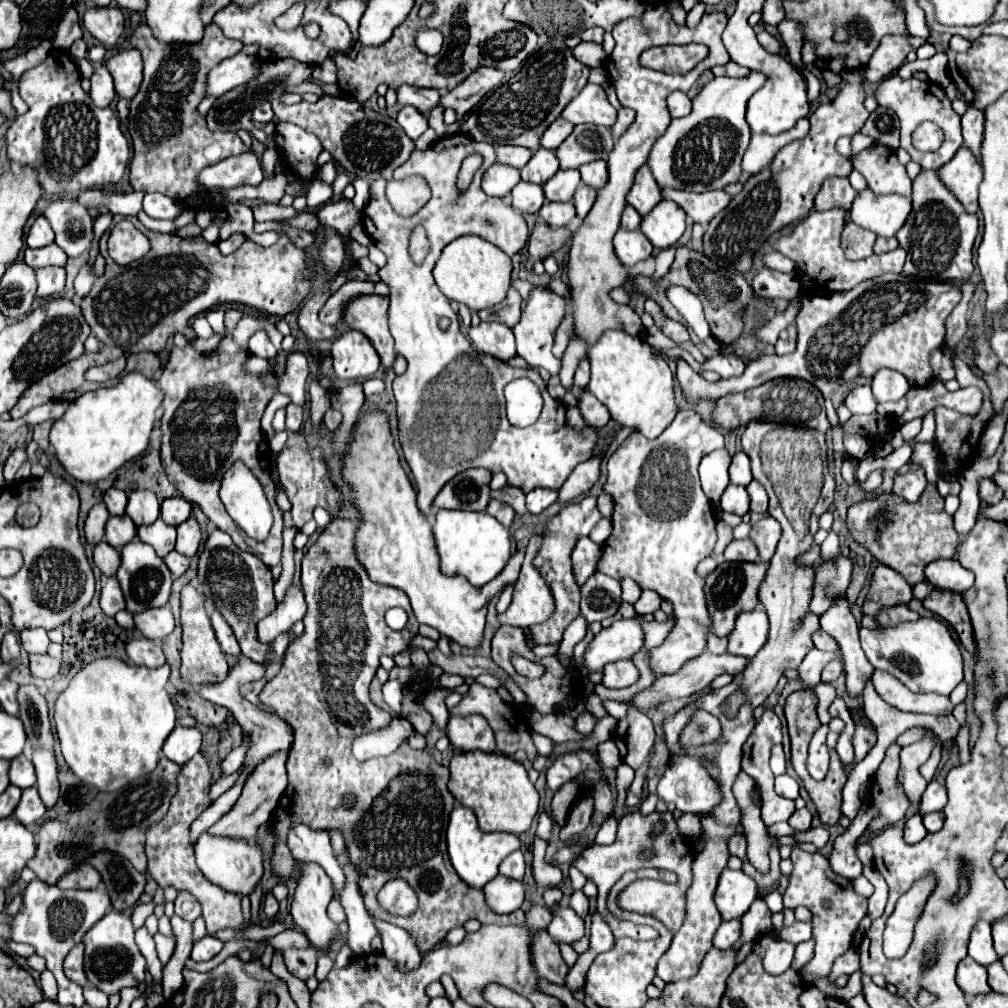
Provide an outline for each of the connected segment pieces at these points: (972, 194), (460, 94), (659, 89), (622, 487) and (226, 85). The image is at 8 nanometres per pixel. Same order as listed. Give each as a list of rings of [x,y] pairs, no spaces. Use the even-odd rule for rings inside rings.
[[[962,146],[956,156],[938,170],[942,184],[962,202],[968,214],[978,210],[978,186],[982,182],[982,166],[976,162],[972,152]]]
[[[478,68],[462,84],[458,84],[454,90],[446,92],[440,100],[440,104],[444,108],[452,108],[456,112],[458,120],[462,120],[462,116],[472,106],[477,106],[488,92],[502,84],[502,78],[504,78],[504,72],[500,72],[496,68]]]
[[[652,4],[646,8],[644,16],[620,20],[612,30],[616,46],[614,46],[610,60],[606,62],[606,70],[612,78],[612,84],[616,88],[620,104],[634,108],[636,120],[616,140],[616,144],[608,156],[608,172],[610,172],[608,184],[598,190],[596,204],[592,206],[592,212],[584,218],[582,226],[574,234],[572,248],[568,254],[570,256],[570,260],[568,260],[568,286],[570,286],[570,306],[572,306],[572,318],[574,318],[574,336],[582,338],[586,342],[586,348],[596,344],[596,340],[600,338],[600,334],[604,334],[604,330],[616,328],[616,330],[628,332],[630,336],[640,336],[640,332],[644,328],[640,316],[630,306],[616,304],[610,298],[610,292],[614,288],[622,288],[628,282],[628,270],[620,264],[620,260],[614,252],[614,246],[612,246],[612,238],[614,238],[616,230],[620,228],[620,216],[626,206],[626,194],[632,188],[636,170],[646,162],[654,142],[666,132],[666,128],[672,120],[668,108],[666,108],[666,96],[674,90],[688,92],[706,68],[730,62],[730,54],[726,52],[722,38],[720,38],[726,22],[728,22],[728,16],[724,12],[712,12],[712,14],[704,14],[700,24],[694,30],[690,30],[688,26],[674,24],[672,16],[668,14],[666,4]],[[690,42],[700,42],[700,44],[708,46],[710,52],[688,74],[656,72],[656,70],[640,66],[640,62],[638,62],[640,54],[652,46],[690,44]]]
[[[680,410],[674,422],[656,440],[648,440],[640,432],[632,432],[608,460],[608,480],[602,490],[612,496],[614,502],[612,534],[602,546],[602,556],[598,560],[596,570],[618,580],[630,576],[638,582],[642,590],[650,588],[658,592],[664,600],[670,600],[674,604],[674,612],[678,618],[678,624],[670,632],[666,642],[650,654],[650,666],[654,674],[676,672],[686,660],[702,654],[706,646],[706,630],[710,630],[710,616],[706,610],[702,590],[704,578],[696,576],[696,566],[700,560],[712,554],[712,548],[716,544],[716,516],[700,488],[698,464],[702,456],[718,448],[724,448],[724,434],[716,426],[704,422],[694,410]]]
[[[244,46],[236,56],[222,60],[212,72],[208,74],[208,88],[206,96],[222,96],[234,86],[246,84],[258,76],[258,70],[252,68],[252,62],[256,60],[256,46]]]

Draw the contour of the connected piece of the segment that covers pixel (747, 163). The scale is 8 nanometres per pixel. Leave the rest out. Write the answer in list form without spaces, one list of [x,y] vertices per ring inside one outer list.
[[[808,118],[800,120],[792,130],[788,132],[782,132],[782,134],[776,134],[776,136],[770,136],[770,134],[752,134],[752,142],[744,154],[744,160],[742,160],[742,168],[746,174],[756,174],[764,168],[768,168],[776,156],[776,152],[798,140],[798,138],[804,138],[810,130],[810,122]]]

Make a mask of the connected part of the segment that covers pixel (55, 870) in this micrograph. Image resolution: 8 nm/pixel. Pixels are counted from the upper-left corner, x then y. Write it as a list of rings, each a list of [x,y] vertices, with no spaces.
[[[160,756],[158,766],[150,776],[142,776],[140,780],[134,780],[134,784],[128,784],[128,788],[116,792],[100,792],[88,806],[74,810],[68,818],[46,820],[36,834],[38,850],[28,862],[28,868],[32,868],[42,882],[56,884],[60,876],[84,862],[92,852],[110,850],[128,858],[138,872],[146,872],[146,830],[160,822],[168,812],[170,800],[176,794],[178,774],[180,766],[166,756]]]

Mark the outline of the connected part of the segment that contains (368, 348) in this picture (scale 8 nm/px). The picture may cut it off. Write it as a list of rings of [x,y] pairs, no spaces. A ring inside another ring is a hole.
[[[346,330],[332,342],[334,374],[340,380],[364,380],[374,376],[380,356],[360,330]]]

